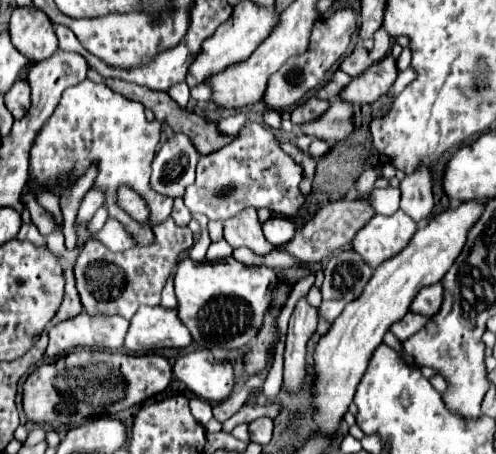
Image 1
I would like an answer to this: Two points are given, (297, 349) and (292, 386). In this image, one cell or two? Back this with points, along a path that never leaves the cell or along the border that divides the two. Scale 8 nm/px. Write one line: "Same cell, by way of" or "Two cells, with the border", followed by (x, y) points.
Same cell, by way of (294, 368)

